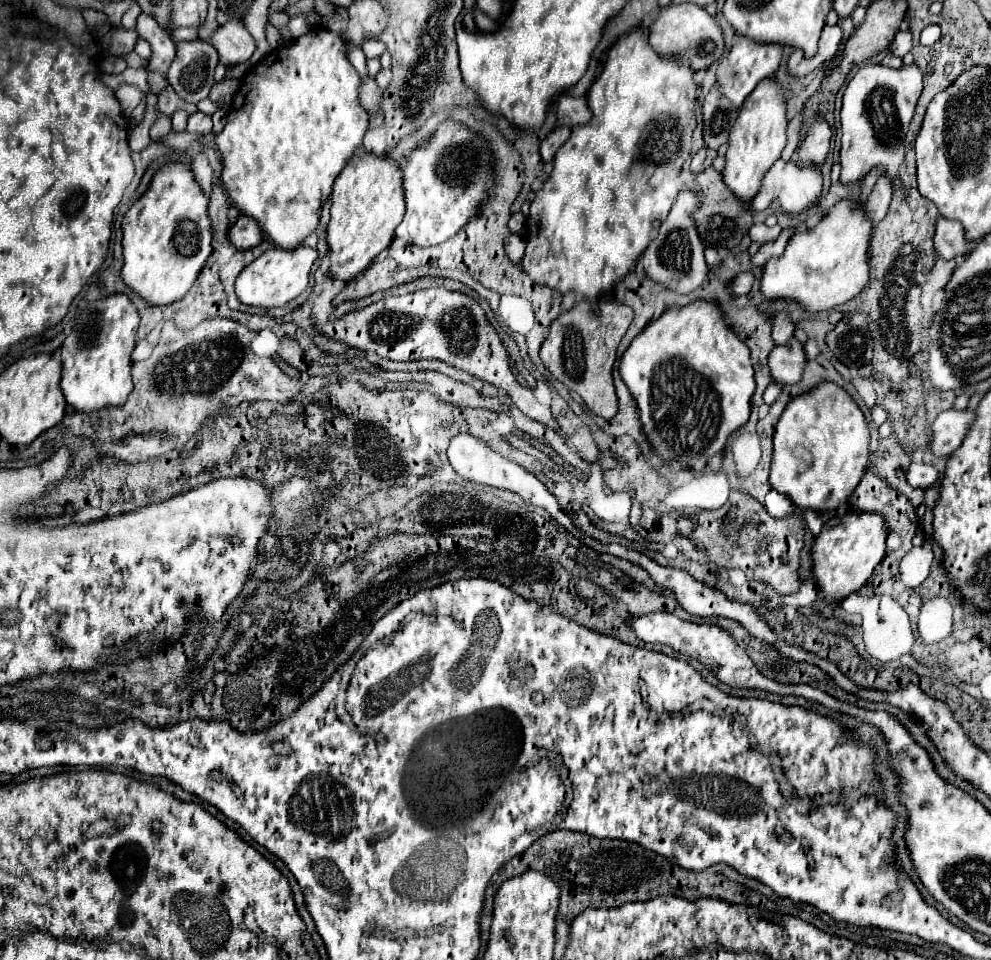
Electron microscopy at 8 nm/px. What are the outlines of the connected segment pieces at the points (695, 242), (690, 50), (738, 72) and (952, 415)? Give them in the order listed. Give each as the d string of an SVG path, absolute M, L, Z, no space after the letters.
M687 189L681 191L677 195L667 219L661 223L657 237L649 243L649 247L641 255L641 263L645 267L645 273L653 281L657 281L657 283L661 283L667 289L677 291L677 293L695 291L707 275L705 257L703 257L703 243L699 239L697 225L695 225L695 219L693 219L693 215L701 209L701 203L703 203L701 193L687 191Z
M671 3L665 9L661 9L659 17L649 27L649 43L661 55L675 55L687 61L691 57L691 67L695 71L709 69L715 61L723 57L725 49L725 37L717 21L703 7L697 7L693 3L683 3L683 5Z
M741 37L741 41L729 51L729 55L719 61L719 67L717 67L717 85L719 85L719 89L723 91L723 95L735 107L739 107L761 79L773 77L777 73L779 63L781 63L781 53L783 53L783 45L753 43L753 39Z
M949 409L945 413L941 413L935 423L931 425L933 429L933 441L931 441L931 449L937 457L949 457L967 437L971 425L973 425L975 413L969 409L957 411L957 409Z

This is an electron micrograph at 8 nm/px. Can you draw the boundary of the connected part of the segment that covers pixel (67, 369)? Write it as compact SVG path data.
M121 293L97 299L89 303L87 309L81 311L71 333L61 345L61 365L63 365L61 391L65 395L67 405L71 405L77 411L89 413L101 407L117 407L127 401L131 393L131 351L135 349L137 329L139 329L139 313L135 305L129 301L129 297Z

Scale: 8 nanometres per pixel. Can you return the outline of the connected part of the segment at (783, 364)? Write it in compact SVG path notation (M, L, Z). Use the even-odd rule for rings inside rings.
M791 337L787 345L777 345L769 353L771 377L779 385L795 385L795 383L799 383L805 363L807 363L805 349L795 337Z

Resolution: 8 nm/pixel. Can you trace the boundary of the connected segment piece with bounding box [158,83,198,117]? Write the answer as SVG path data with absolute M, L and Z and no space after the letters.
M167 83L167 87L158 95L158 107L162 113L167 116L172 116L177 109L187 111L189 115L198 111L197 106L192 103L183 101L174 89Z

